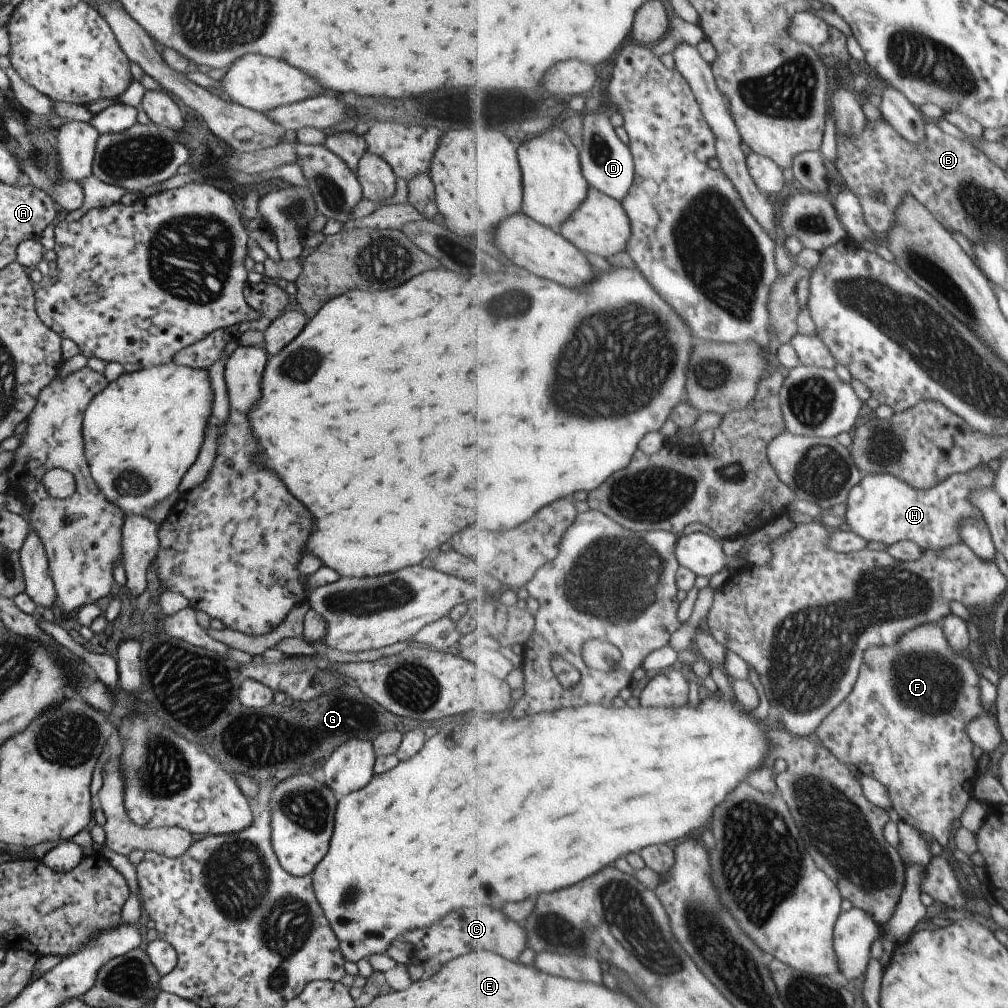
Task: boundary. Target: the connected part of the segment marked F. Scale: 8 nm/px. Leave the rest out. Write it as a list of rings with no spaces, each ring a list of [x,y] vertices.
[[[943,622],[921,625],[904,636],[896,645],[873,646],[873,650],[865,654],[861,678],[852,693],[821,722],[815,736],[842,763],[855,764],[863,775],[875,777],[884,784],[901,820],[932,835],[942,846],[943,852],[934,856],[927,868],[922,890],[950,908],[961,908],[971,900],[967,899],[957,872],[949,862],[955,854],[949,853],[947,842],[953,846],[953,838],[961,828],[961,818],[965,818],[965,810],[977,790],[977,758],[973,756],[974,742],[968,726],[971,721],[992,714],[992,711],[983,708],[979,694],[980,676],[974,660],[950,645]]]

